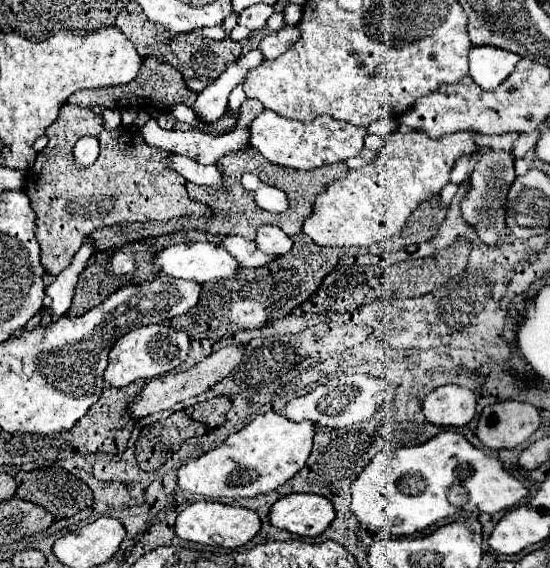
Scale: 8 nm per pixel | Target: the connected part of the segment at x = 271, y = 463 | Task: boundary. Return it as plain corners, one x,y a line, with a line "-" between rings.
266,412
228,436
218,448
186,462
178,470
178,486
180,490
210,498
254,498
272,492
304,468
312,450
312,438
314,422
290,422
278,412

